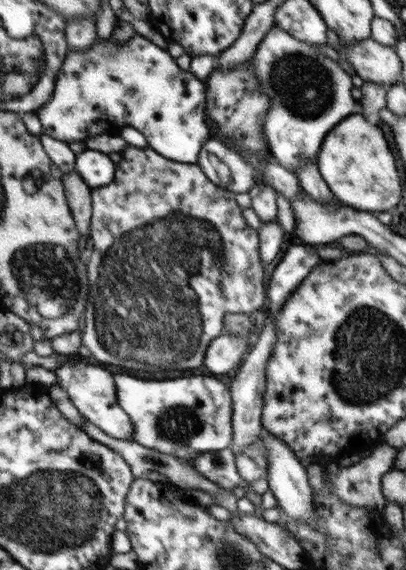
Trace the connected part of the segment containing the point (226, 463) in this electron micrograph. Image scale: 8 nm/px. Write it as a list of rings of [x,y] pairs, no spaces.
[[[230,447],[210,453],[198,454],[193,459],[193,466],[217,486],[232,490],[237,487],[251,489],[251,482],[240,477],[236,470],[234,452]]]

